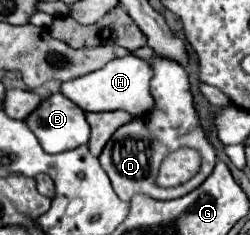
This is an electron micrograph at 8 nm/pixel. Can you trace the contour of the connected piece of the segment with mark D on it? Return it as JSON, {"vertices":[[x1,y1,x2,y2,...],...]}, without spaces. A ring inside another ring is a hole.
{"vertices":[[158,54,148,58,148,64,154,70,154,76,150,82,150,94,154,98,154,108,136,116,132,122,120,126,120,130,116,130,116,134,112,134,112,138,106,142,106,146,100,154,100,164,102,164,104,172,108,174,114,192,118,194,120,200,126,200,126,202,136,194,184,196,184,194,192,192,194,188,198,188,210,176,214,162,216,162,214,148,208,144,208,140,198,124,198,116,196,116,192,94,190,94,188,74,182,68,182,64,176,64,170,58,160,58],[178,148,194,148,200,152,200,158,202,158,200,172,196,176,192,176,188,182,184,182,182,186,162,188,156,184,160,164,162,164,164,156,168,156,170,152,174,152]]}

